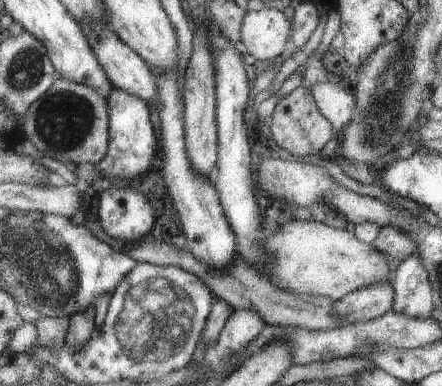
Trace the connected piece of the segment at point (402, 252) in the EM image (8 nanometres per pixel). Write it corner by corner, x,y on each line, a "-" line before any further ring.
392,225
381,227
377,238
371,243
378,251
388,254
392,270
396,272
398,266
407,258
411,257
418,250
418,244
409,240

